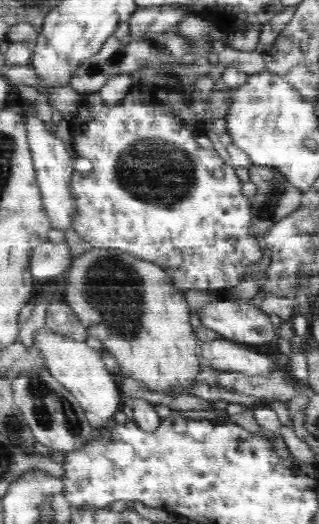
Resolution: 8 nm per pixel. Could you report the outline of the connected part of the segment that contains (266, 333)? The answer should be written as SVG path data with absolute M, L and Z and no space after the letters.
M220 296L216 302L196 308L202 324L228 341L244 346L249 344L275 343L278 329L274 328L270 317L252 304L240 304Z

